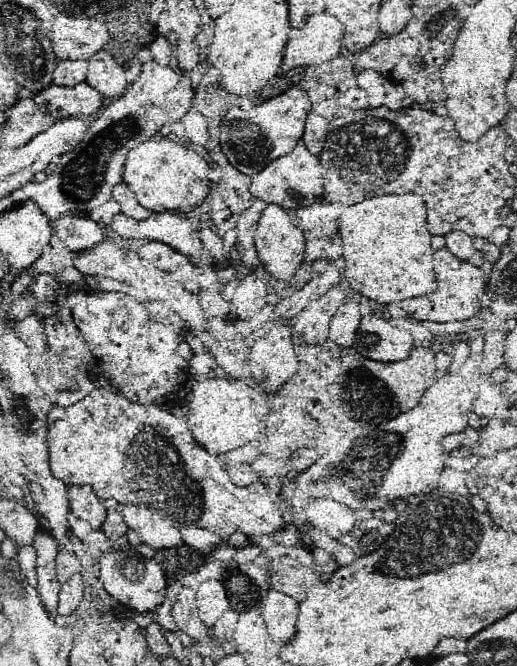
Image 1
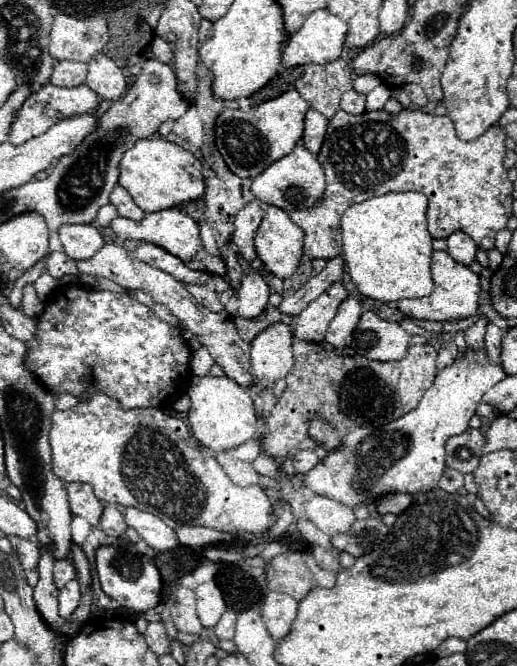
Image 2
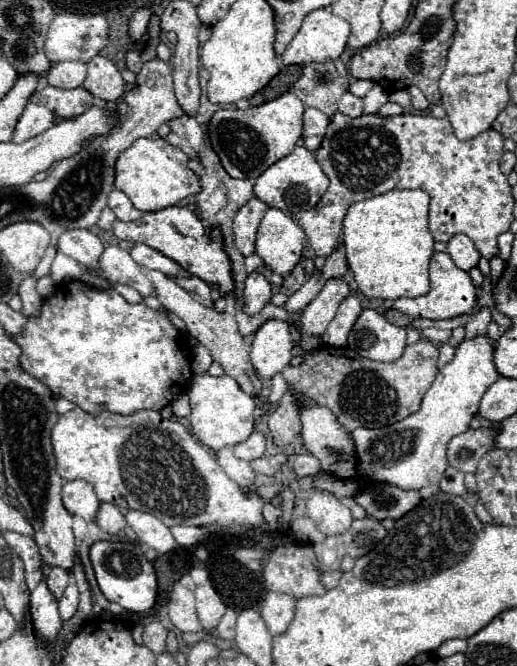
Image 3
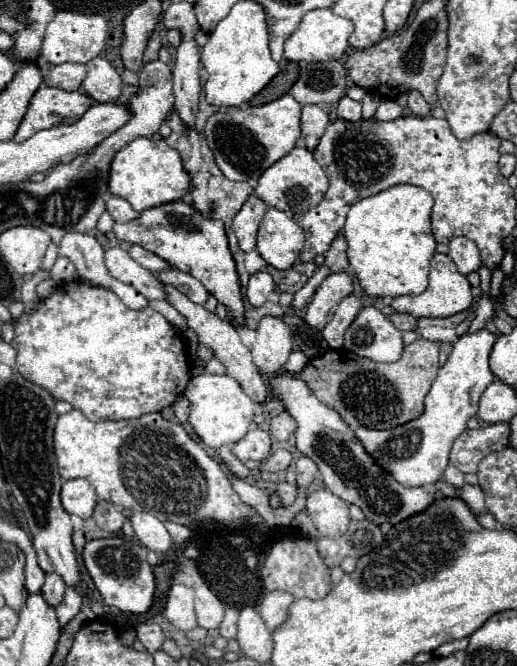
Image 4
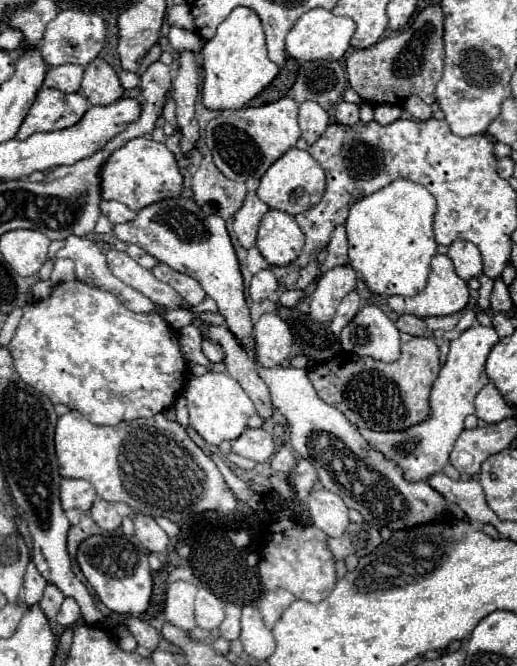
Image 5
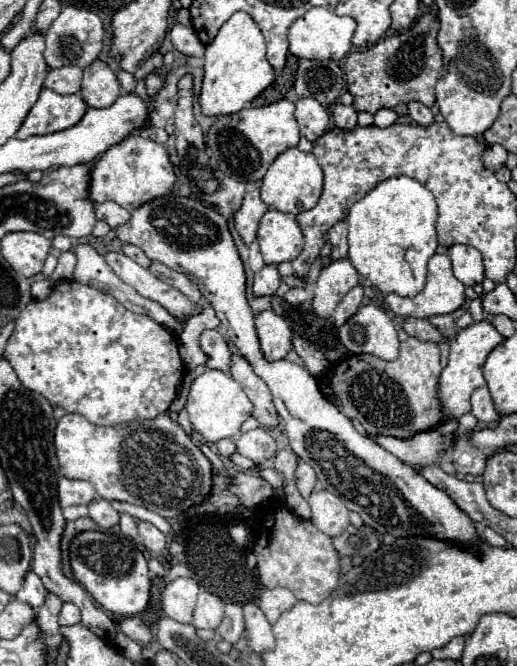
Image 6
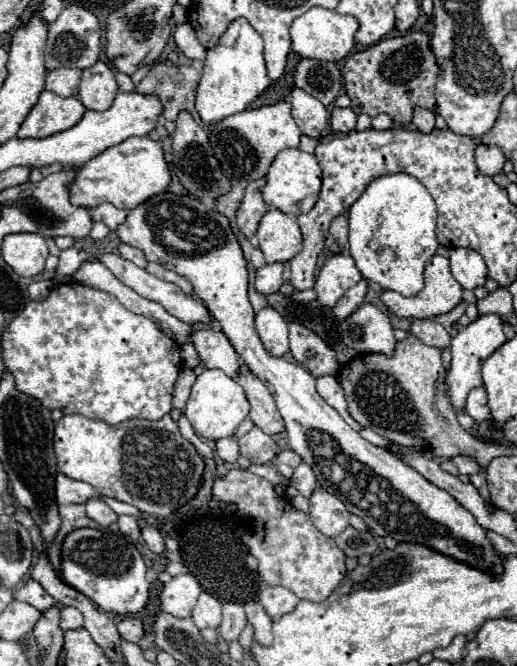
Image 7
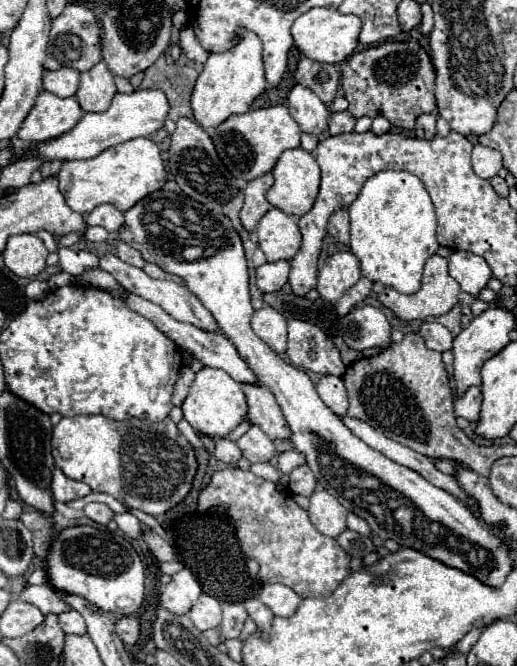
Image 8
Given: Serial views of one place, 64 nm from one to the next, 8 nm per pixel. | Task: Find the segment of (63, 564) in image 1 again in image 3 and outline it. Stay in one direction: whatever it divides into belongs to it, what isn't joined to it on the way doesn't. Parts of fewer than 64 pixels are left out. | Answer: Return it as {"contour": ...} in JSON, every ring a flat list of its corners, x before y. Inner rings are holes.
{"contour":[[50,568,48,570,46,584,48,584,48,590,52,592,52,596,56,600,60,600,60,596,64,594,64,588,68,586,68,582,70,582,70,572,66,572,62,568]]}

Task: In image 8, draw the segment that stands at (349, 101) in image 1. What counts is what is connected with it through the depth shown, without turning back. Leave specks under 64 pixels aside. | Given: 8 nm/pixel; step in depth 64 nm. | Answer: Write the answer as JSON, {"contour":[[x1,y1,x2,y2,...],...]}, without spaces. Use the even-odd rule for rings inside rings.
{"contour":[[348,110,346,112,332,112,330,114,330,122,328,122,330,136,352,132,354,130,354,122,356,122,356,118]]}

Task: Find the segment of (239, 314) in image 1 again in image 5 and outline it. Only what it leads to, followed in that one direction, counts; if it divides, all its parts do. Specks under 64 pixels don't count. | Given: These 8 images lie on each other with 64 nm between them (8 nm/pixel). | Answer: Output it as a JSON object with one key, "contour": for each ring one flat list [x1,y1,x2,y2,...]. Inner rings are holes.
{"contour":[[270,268,254,274,252,278,252,284,250,284,250,298,254,302,260,302,264,298,268,298,274,290,278,288,278,280,274,276,274,272]]}

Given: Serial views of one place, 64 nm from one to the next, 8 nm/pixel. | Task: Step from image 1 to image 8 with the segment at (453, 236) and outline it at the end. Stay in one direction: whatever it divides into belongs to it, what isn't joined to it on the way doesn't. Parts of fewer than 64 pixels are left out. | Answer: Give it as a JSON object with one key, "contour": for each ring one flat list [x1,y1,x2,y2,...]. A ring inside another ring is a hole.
{"contour":[[454,250,448,258,448,272,460,284,460,288,472,296,478,296,492,278,488,262,472,252]]}

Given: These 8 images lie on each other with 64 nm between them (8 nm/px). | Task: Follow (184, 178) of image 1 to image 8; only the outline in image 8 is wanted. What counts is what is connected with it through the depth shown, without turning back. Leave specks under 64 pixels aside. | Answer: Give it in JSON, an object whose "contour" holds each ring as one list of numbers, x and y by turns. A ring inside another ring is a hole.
{"contour":[[134,138,120,146,108,148,90,160,66,160,58,174,58,188,66,204,80,214,92,212,100,204,114,204,120,212,132,208,146,194,160,190,166,182,166,172,160,158,160,148,150,138]]}

